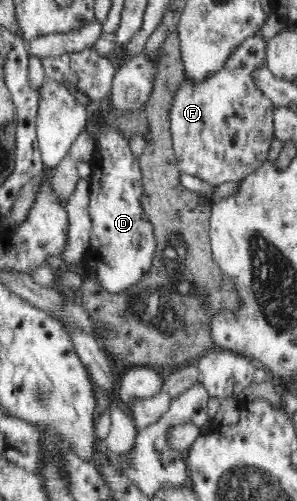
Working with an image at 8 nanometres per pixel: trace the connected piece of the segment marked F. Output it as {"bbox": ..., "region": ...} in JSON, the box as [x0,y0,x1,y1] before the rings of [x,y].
{"bbox":[170,36,275,187],"region":[[[249,36],[227,58],[225,65],[207,77],[201,85],[192,85],[192,81],[183,79],[183,85],[174,95],[170,107],[170,132],[172,146],[180,173],[198,177],[217,187],[225,181],[246,181],[261,170],[263,163],[267,162],[267,153],[271,141],[275,139],[274,102],[270,100],[259,87],[255,86],[254,73],[263,66],[265,61],[265,38]]]}

